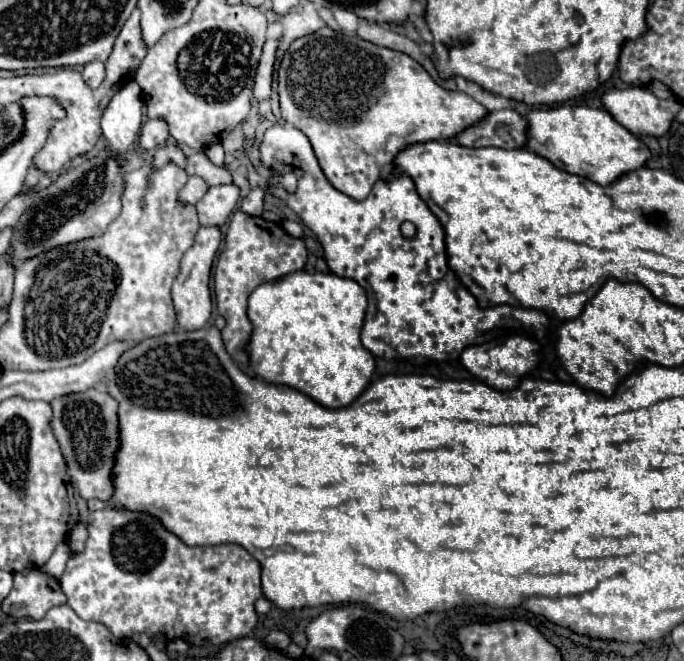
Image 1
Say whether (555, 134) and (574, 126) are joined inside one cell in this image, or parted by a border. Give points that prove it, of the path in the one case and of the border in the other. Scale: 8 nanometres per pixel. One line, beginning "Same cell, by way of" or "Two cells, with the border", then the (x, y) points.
Same cell, by way of (567, 134)

